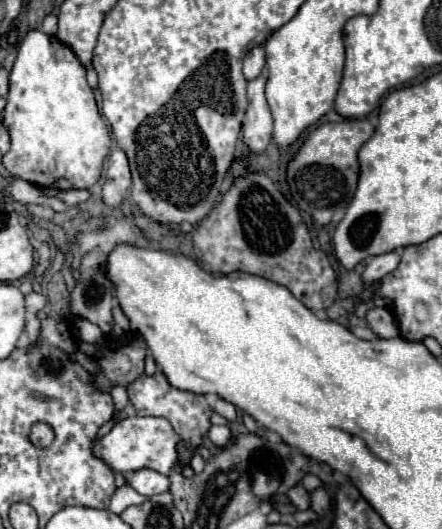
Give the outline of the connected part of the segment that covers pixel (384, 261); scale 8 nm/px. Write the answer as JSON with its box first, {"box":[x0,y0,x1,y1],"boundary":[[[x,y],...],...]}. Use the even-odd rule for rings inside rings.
{"box":[363,251,399,285],"boundary":[[[389,251],[389,253],[383,253],[383,255],[371,257],[367,267],[365,267],[365,271],[363,271],[363,283],[371,285],[377,279],[383,279],[397,265],[399,265],[399,251]]]}

